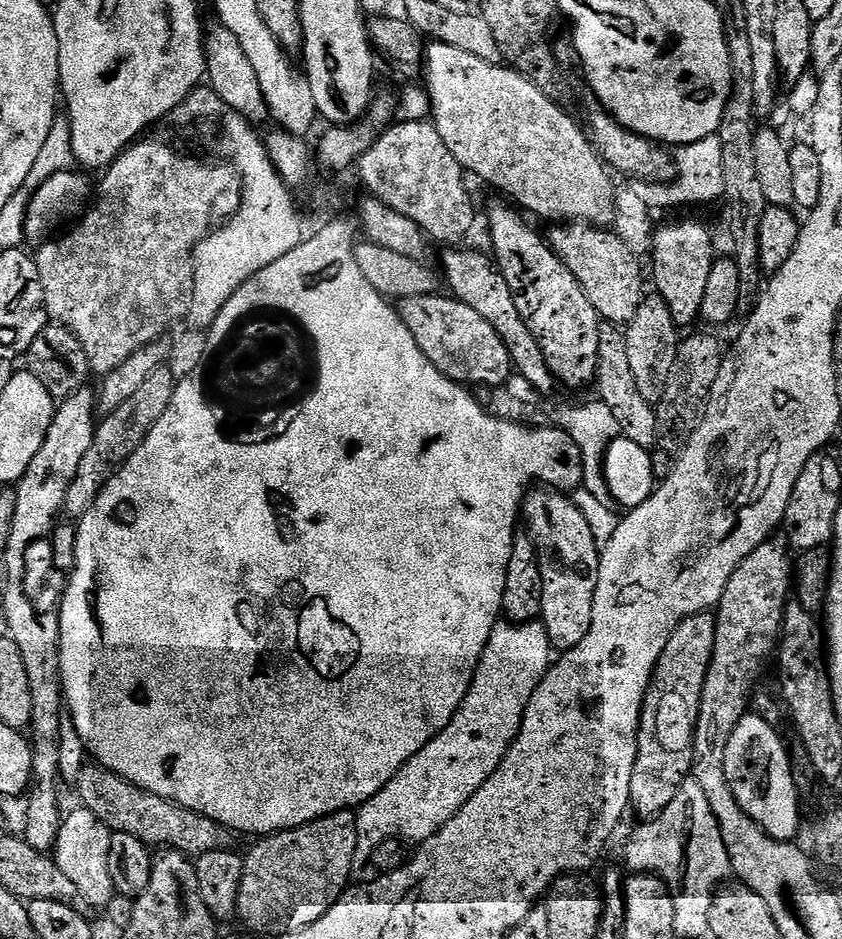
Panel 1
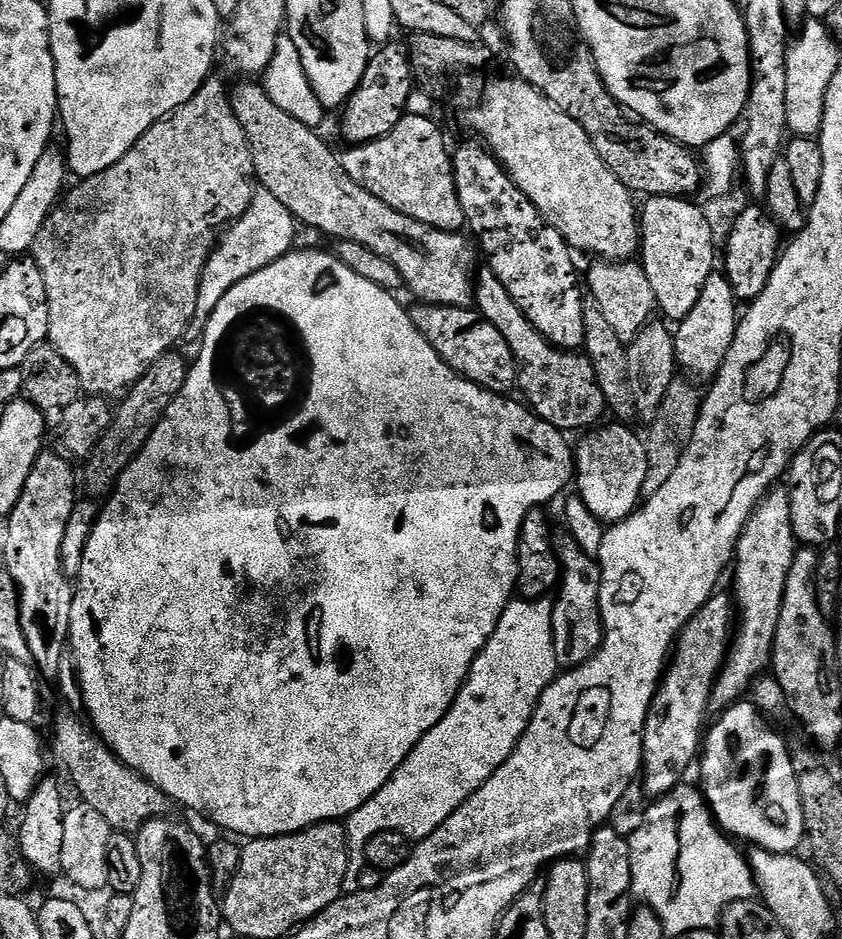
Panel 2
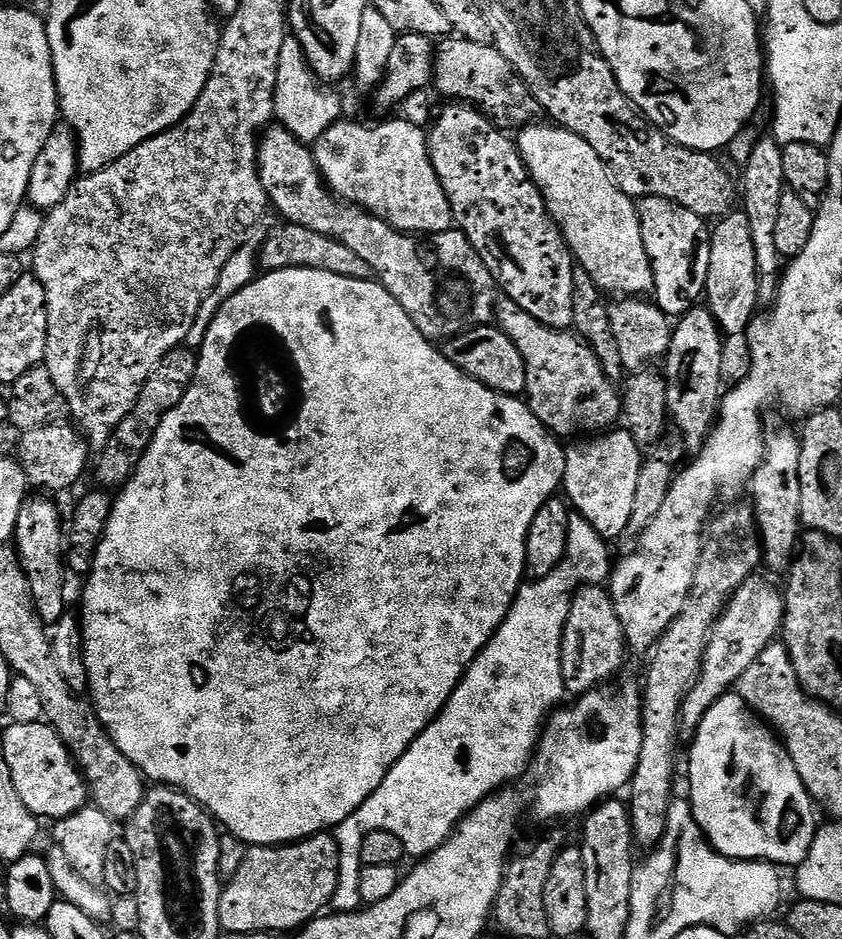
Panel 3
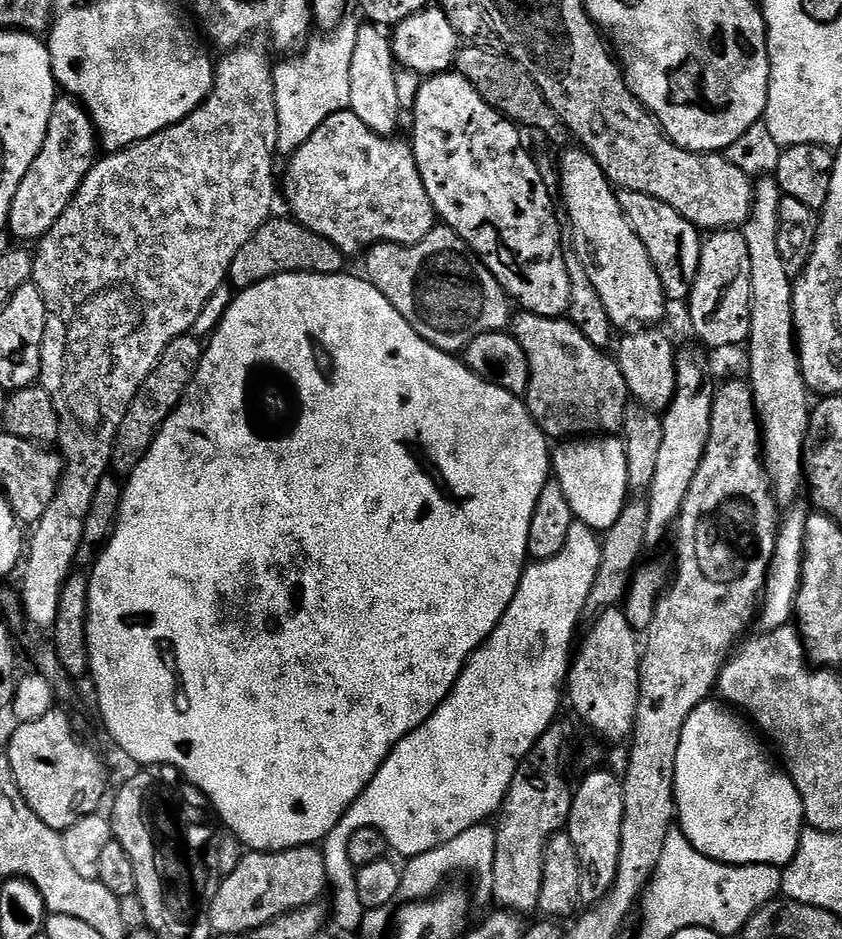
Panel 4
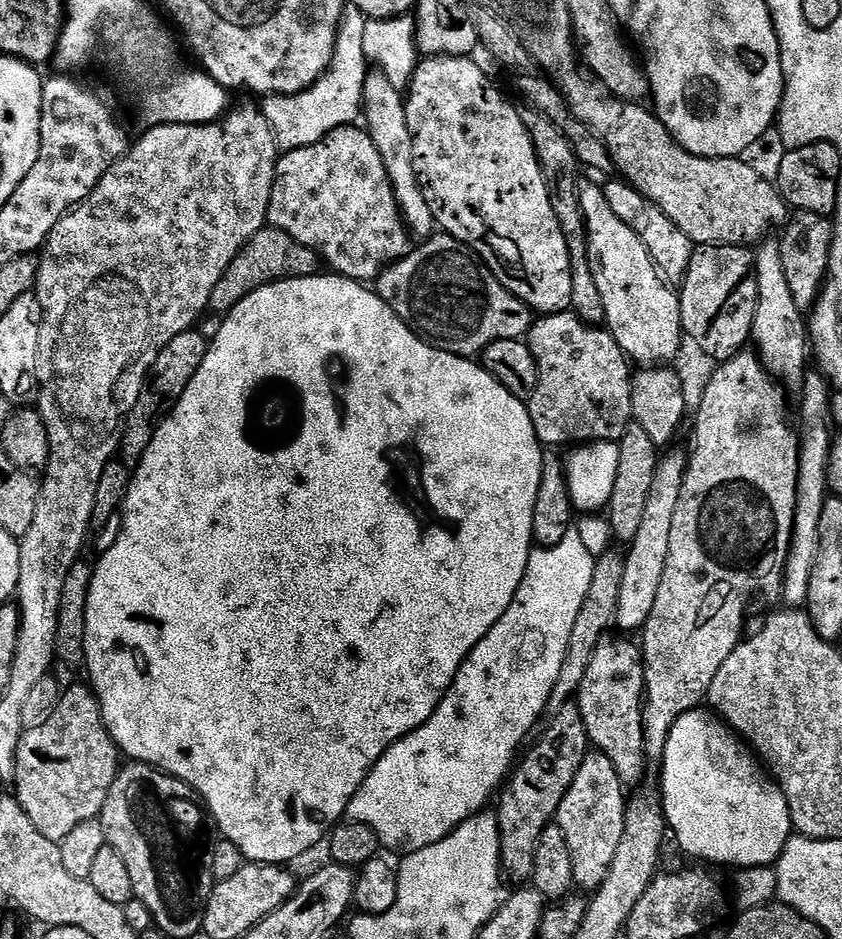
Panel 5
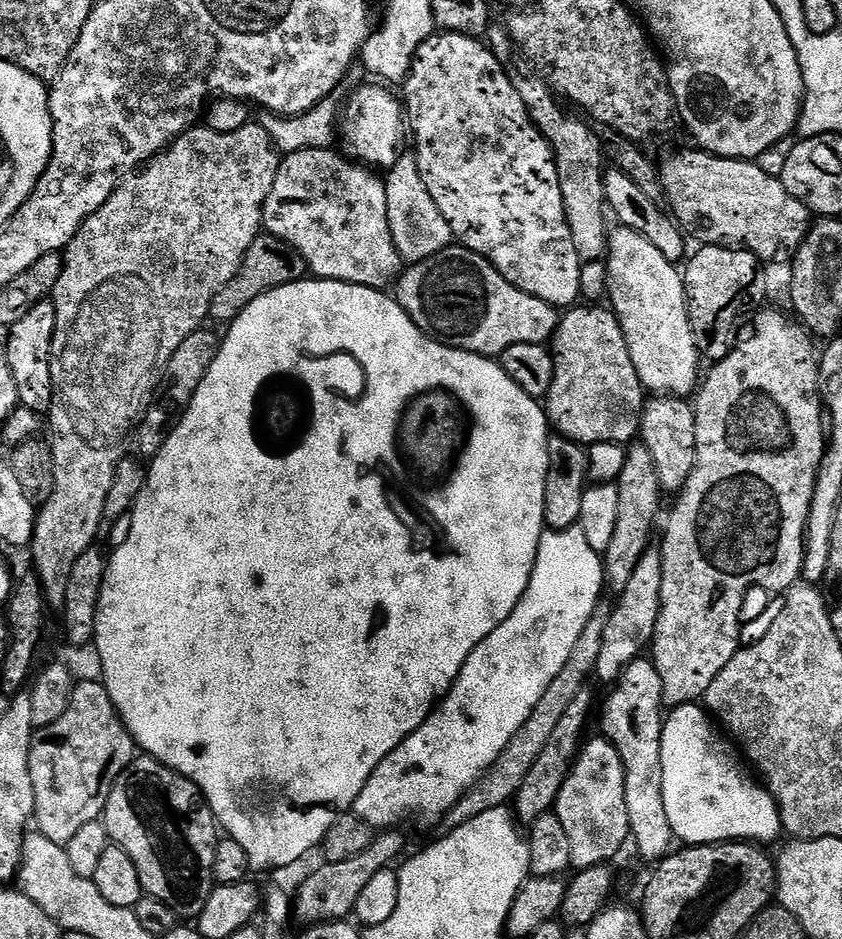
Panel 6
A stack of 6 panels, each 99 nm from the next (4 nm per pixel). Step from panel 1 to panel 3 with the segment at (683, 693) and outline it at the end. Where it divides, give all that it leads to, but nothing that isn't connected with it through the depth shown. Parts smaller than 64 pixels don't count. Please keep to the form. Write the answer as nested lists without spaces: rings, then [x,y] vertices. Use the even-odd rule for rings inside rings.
[[[760,575],[749,576],[745,584],[729,598],[723,614],[712,627],[704,651],[704,661],[700,663],[700,672],[684,695],[684,705],[680,708],[678,728],[681,733],[695,733],[706,710],[710,710],[710,706],[714,706],[718,698],[733,691],[742,674],[745,674],[768,645],[781,635],[784,626],[784,593],[780,588],[776,589],[766,577]]]

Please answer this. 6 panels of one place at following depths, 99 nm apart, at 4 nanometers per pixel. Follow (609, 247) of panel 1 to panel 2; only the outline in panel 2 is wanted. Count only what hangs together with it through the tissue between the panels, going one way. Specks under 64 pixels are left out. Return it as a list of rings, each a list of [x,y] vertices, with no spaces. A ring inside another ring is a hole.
[[[596,262],[586,276],[586,292],[591,303],[597,304],[609,326],[622,338],[624,345],[632,343],[634,338],[653,319],[657,304],[653,287],[646,276],[646,270],[640,262]]]

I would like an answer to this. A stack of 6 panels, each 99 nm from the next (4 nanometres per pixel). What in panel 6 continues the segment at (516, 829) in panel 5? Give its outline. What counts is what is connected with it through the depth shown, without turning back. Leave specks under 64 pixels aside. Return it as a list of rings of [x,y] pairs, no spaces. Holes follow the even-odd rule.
[[[585,686],[580,688],[577,694],[574,694],[574,698],[570,700],[570,705],[566,707],[551,734],[550,740],[546,742],[542,754],[538,754],[530,774],[526,774],[524,785],[516,792],[514,816],[517,821],[525,820],[525,825],[531,826],[538,817],[553,811],[558,794],[572,770],[573,763],[578,755],[578,749],[582,744],[580,734],[592,706],[592,694],[589,690],[590,688]]]

